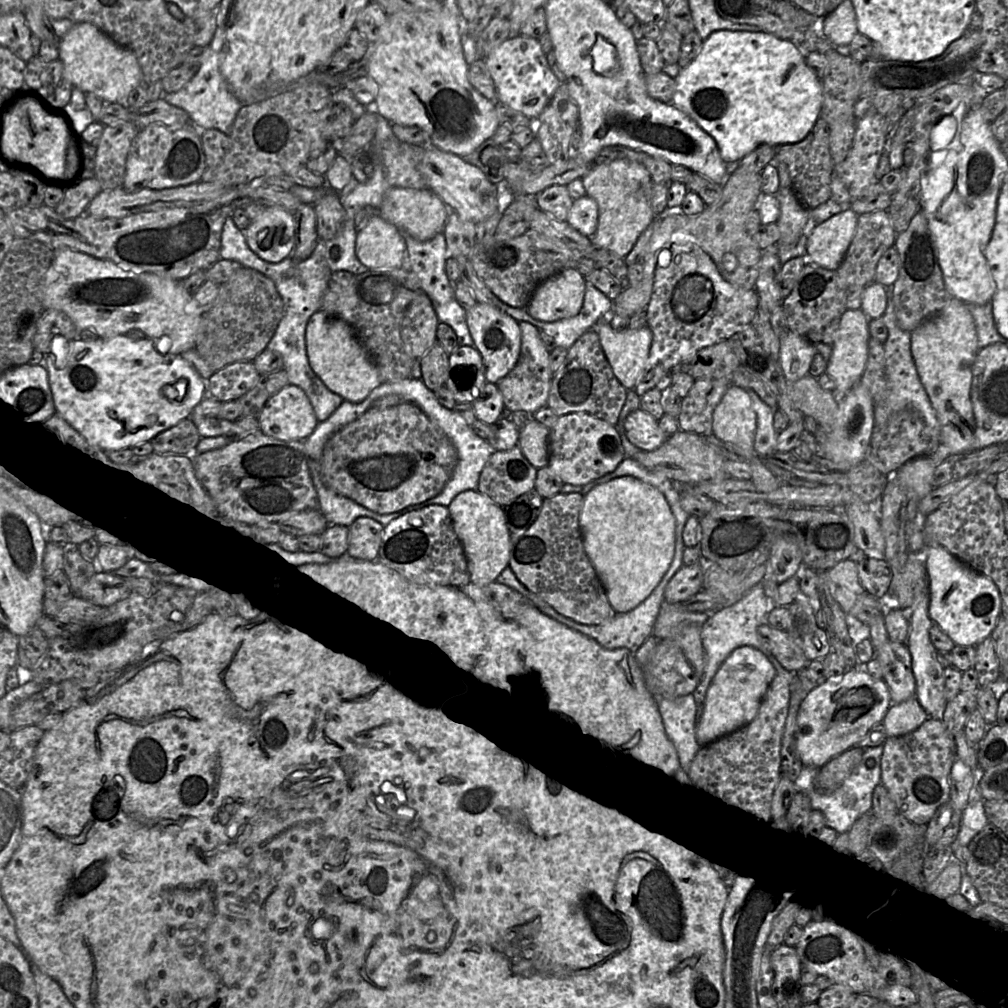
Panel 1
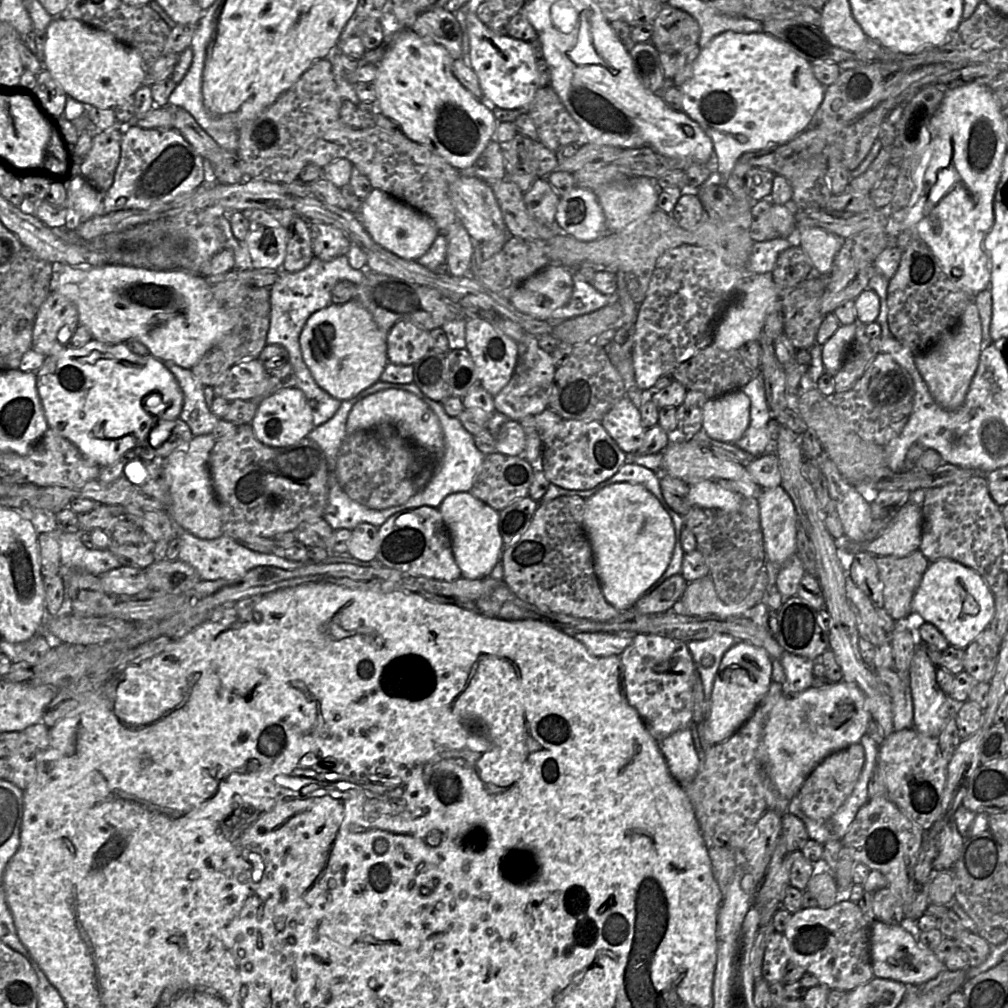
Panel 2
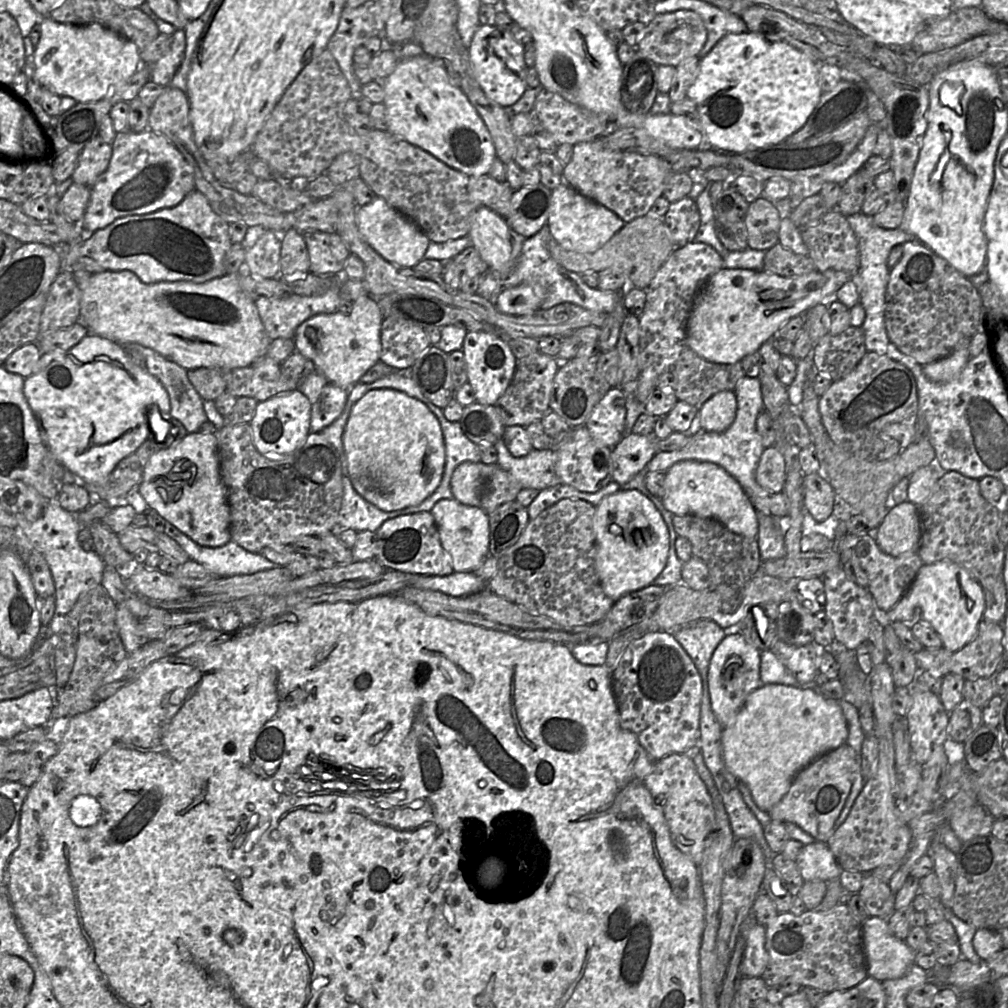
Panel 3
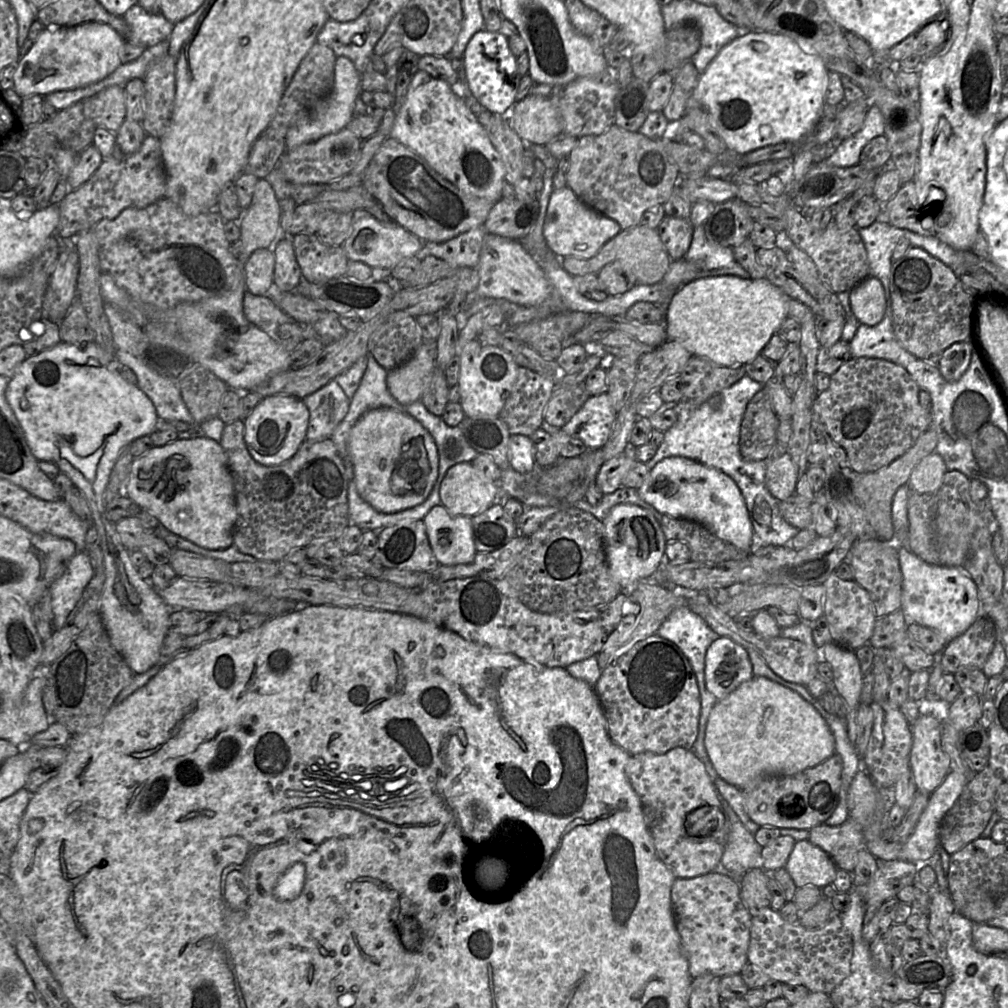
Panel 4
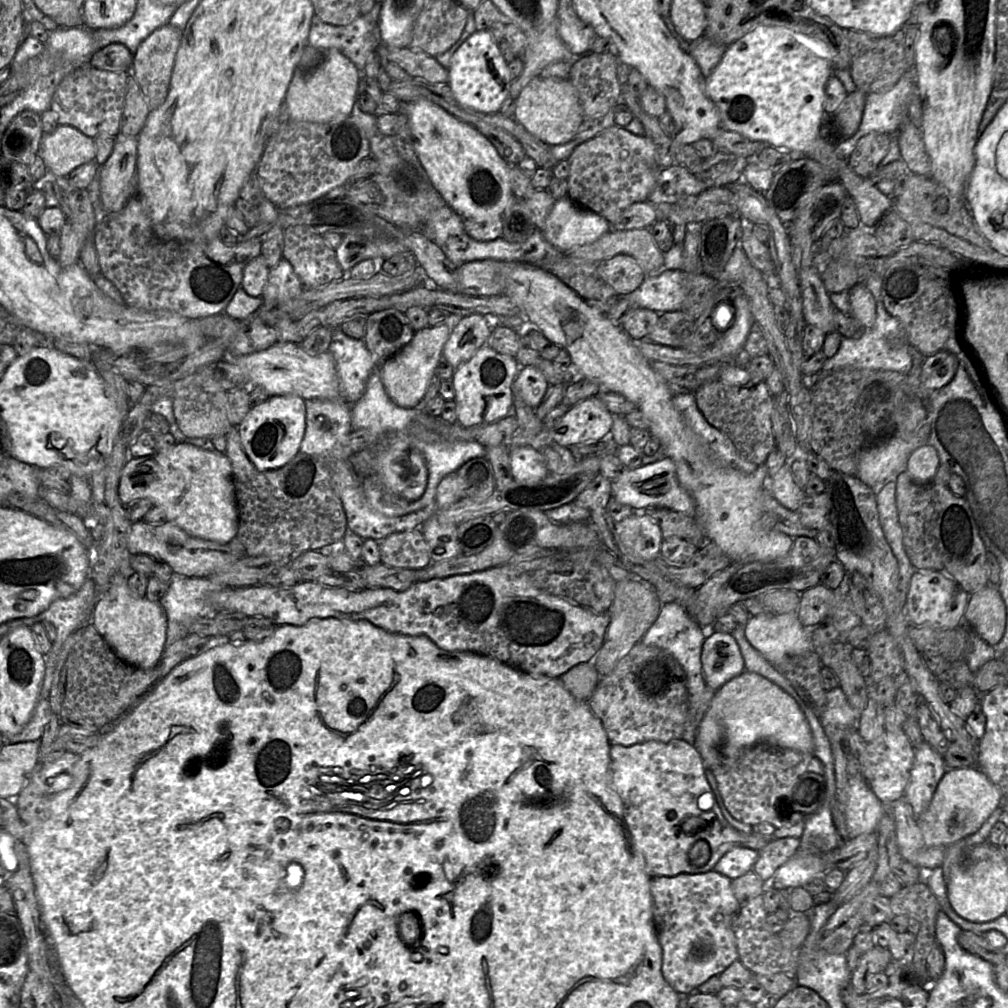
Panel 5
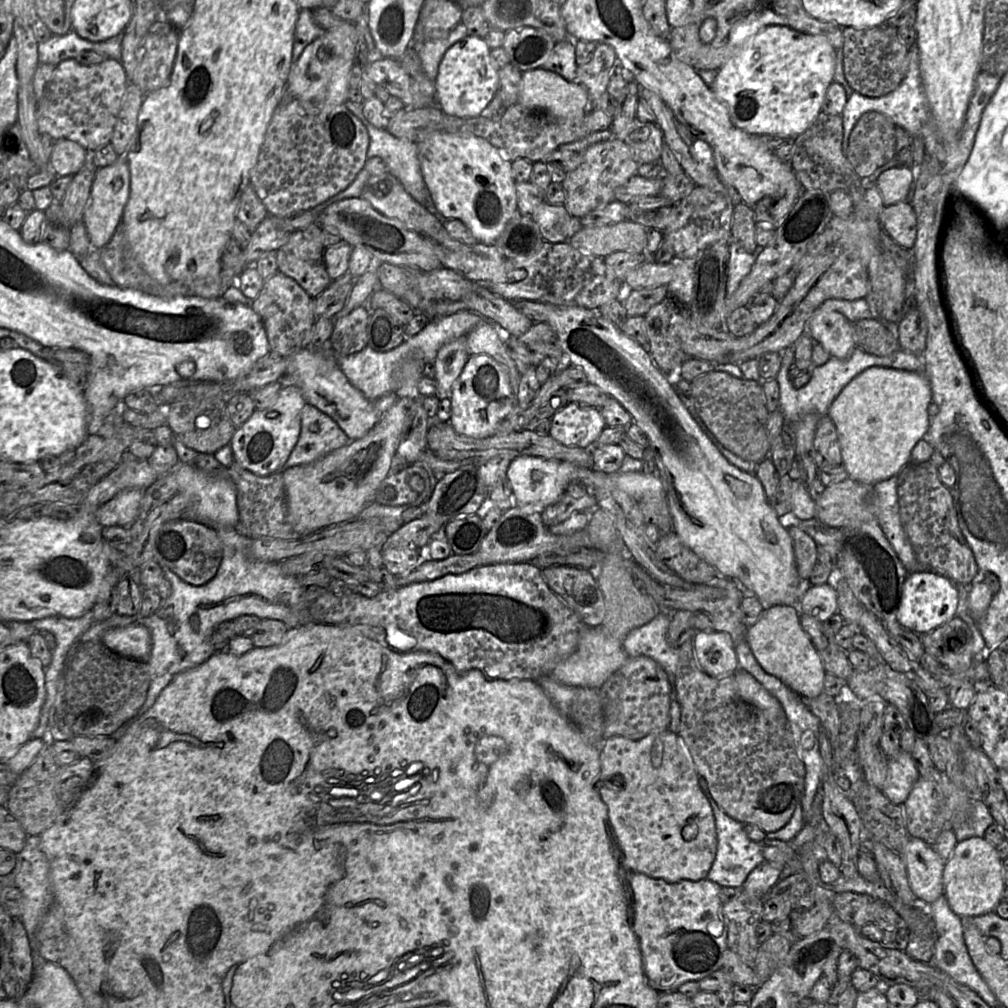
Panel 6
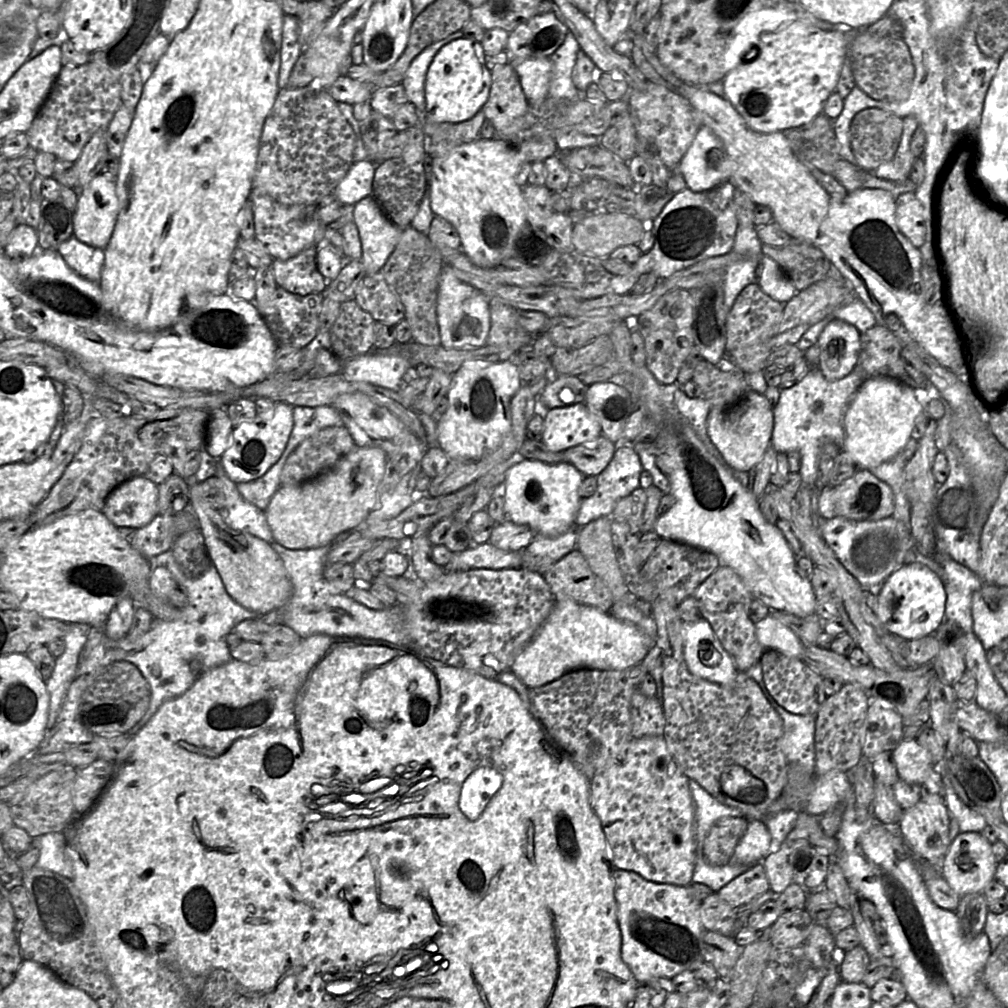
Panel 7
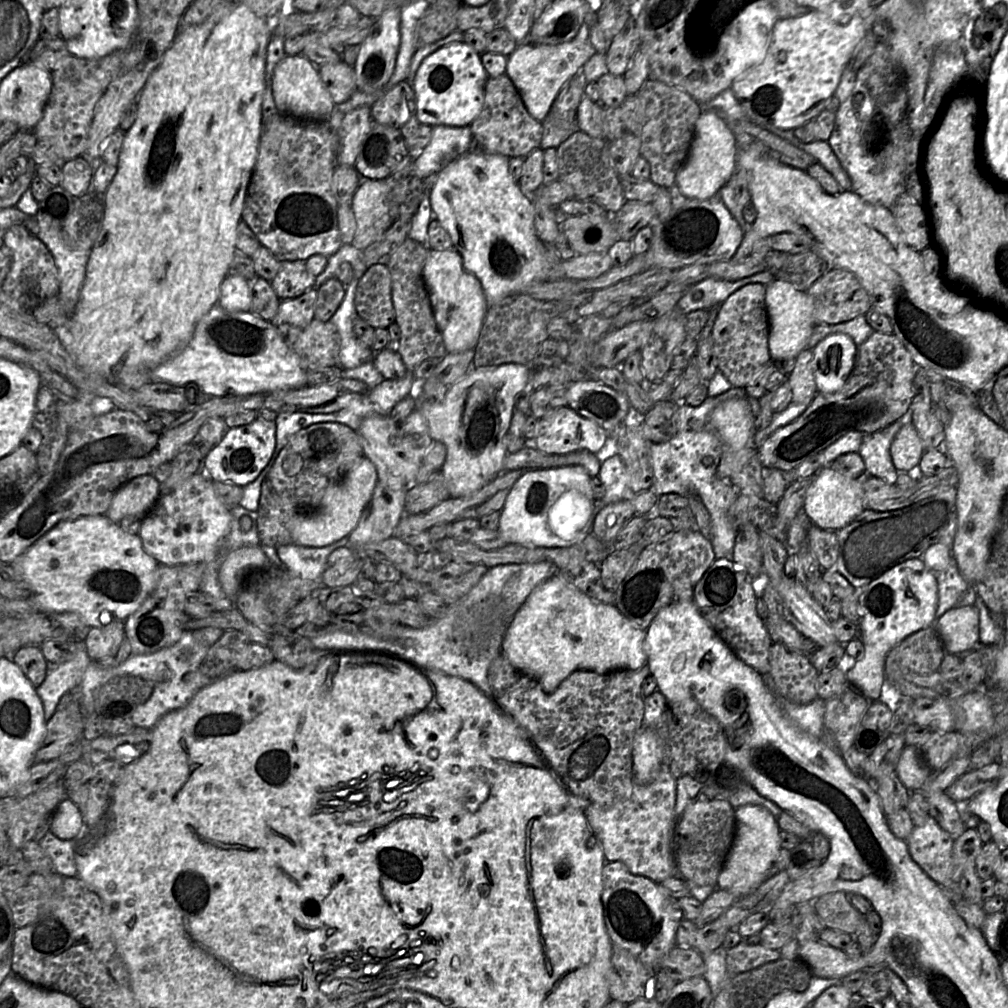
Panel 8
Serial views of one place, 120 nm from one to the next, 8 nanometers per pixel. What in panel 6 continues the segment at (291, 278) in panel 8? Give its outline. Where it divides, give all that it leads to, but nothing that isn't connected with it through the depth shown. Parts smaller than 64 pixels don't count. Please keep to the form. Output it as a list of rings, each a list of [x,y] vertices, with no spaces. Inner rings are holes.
[[[318,223],[292,233],[286,244],[277,250],[278,271],[293,278],[312,298],[318,297],[332,282],[324,262],[322,227]]]

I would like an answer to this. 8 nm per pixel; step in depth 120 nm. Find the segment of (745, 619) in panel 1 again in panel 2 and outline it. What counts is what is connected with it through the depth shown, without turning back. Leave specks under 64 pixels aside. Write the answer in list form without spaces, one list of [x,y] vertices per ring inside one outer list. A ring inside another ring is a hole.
[[[718,633],[704,640],[691,640],[687,646],[704,691],[705,719],[708,717],[714,679],[725,652],[739,640],[728,633]]]

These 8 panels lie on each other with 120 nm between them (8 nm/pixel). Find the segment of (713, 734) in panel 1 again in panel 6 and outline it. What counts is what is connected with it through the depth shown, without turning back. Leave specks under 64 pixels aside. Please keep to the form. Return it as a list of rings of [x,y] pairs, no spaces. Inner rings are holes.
[[[696,631],[693,648],[699,667],[712,677],[734,674],[739,666],[731,636],[723,631]]]

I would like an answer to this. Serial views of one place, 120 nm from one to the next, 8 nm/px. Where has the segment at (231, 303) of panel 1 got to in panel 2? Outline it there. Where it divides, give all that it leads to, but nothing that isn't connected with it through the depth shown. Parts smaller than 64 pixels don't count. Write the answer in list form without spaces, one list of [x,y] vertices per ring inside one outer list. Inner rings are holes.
[[[268,287],[249,289],[249,294],[239,306],[238,319],[234,327],[191,368],[203,386],[220,385],[233,365],[243,360],[258,358],[267,345],[271,313],[270,292]]]

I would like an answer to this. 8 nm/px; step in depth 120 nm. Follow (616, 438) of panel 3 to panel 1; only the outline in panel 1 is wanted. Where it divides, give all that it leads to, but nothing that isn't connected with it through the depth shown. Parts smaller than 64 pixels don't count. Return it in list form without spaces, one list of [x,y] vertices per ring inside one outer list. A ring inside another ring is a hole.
[[[641,408],[631,412],[624,420],[628,440],[642,451],[654,451],[668,439],[659,427],[659,421]]]

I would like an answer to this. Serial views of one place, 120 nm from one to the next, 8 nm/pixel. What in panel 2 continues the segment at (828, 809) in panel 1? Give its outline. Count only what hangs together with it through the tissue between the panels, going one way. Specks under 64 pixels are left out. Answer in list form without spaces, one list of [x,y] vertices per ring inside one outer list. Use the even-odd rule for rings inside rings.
[[[867,734],[861,737],[860,744],[864,749],[864,766],[849,797],[826,820],[813,820],[807,816],[801,818],[809,839],[822,844],[830,840],[841,841],[859,809],[868,802],[868,783],[877,766],[879,746]]]

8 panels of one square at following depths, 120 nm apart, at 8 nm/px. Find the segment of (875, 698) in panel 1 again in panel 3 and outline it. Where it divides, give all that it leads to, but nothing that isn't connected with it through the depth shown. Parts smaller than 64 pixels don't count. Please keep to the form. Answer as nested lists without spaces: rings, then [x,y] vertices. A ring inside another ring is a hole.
[[[762,684],[759,688],[751,692],[746,698],[743,706],[739,710],[733,722],[722,731],[722,752],[723,759],[728,770],[738,779],[740,783],[743,783],[750,790],[753,801],[755,804],[764,811],[769,811],[774,805],[776,805],[788,792],[792,782],[796,775],[815,759],[821,755],[837,749],[838,747],[846,744],[848,737],[848,727],[845,716],[839,701],[825,697],[822,695],[816,686],[801,686],[794,687],[785,684]]]

